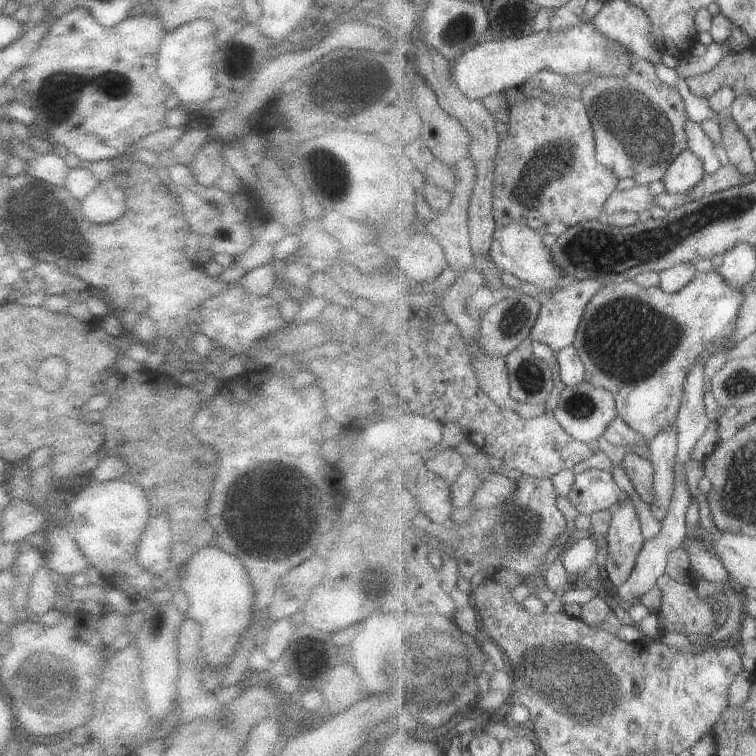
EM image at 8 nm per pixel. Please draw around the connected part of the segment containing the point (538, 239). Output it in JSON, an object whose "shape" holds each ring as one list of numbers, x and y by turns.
{"shape":[[525,221,498,227,491,249,491,258,502,272,511,273,525,283,533,283,544,289,554,290,567,275,564,275,563,268,555,263,553,251,546,246,544,236,544,230,532,230]]}

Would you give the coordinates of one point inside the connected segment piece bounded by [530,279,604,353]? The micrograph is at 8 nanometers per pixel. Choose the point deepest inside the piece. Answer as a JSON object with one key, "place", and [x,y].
{"place":[562,316]}

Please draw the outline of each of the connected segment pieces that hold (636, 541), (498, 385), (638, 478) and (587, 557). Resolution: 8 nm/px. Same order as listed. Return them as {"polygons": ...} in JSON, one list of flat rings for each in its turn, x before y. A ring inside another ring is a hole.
{"polygons":[[[626,496,614,508,607,540,609,559,606,569,613,584,619,588,635,574,647,544,637,504]],[[479,342,474,356,475,367,481,379,482,389,500,407,514,399,511,394,511,374,506,357,496,357,486,353]],[[627,451,622,462,626,474,629,476,637,493,646,503,652,503,655,496,655,469,648,458,642,458,640,454]],[[595,536,580,539,563,552,563,565,573,577,584,578,594,564,597,564,598,556,600,556,600,544]]]}

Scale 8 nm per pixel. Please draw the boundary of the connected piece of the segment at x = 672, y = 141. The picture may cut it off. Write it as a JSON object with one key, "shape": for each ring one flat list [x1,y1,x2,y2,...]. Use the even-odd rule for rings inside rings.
{"shape":[[638,60,626,78,594,78,582,96,593,118,597,160,621,179,635,179,639,185,659,182,689,148,685,99,676,85,664,83,658,77,651,61]]}

